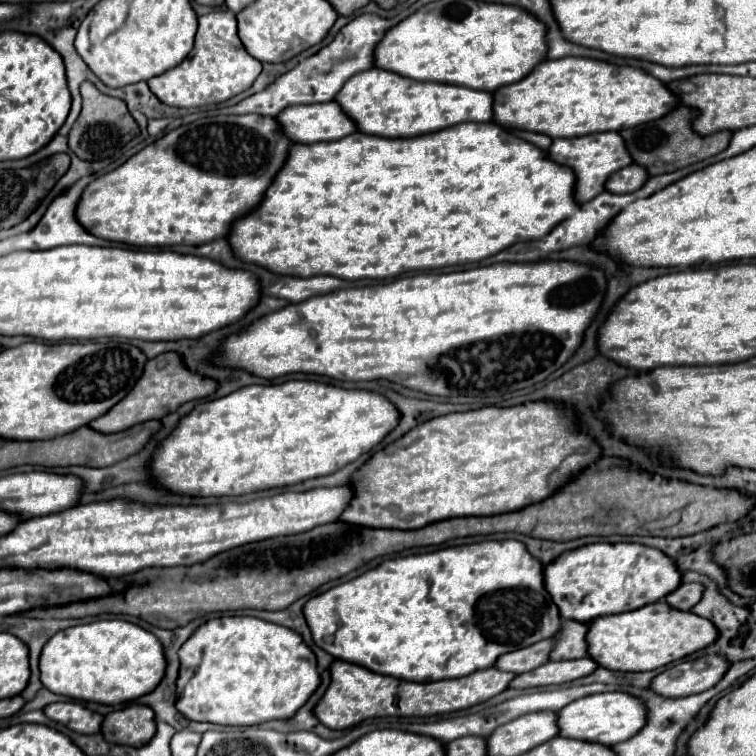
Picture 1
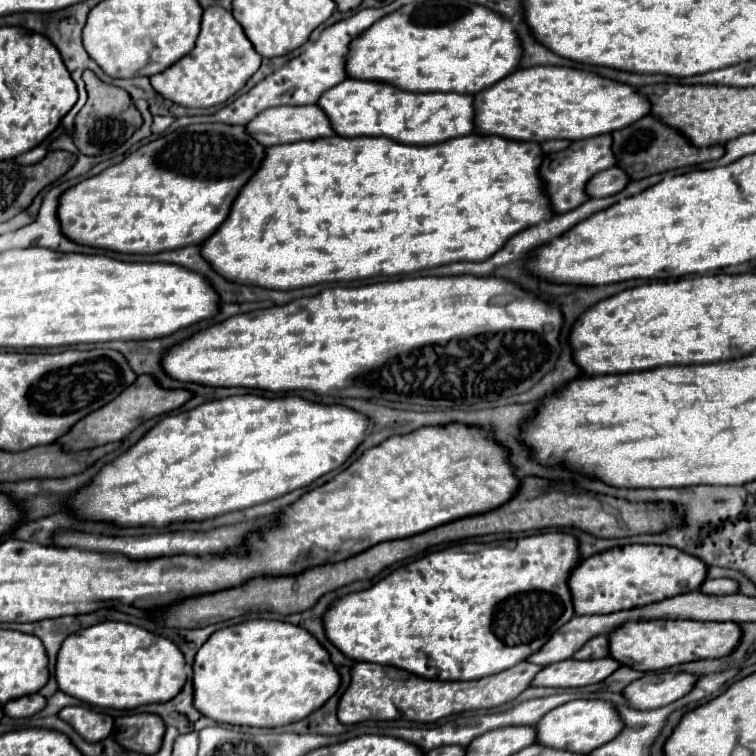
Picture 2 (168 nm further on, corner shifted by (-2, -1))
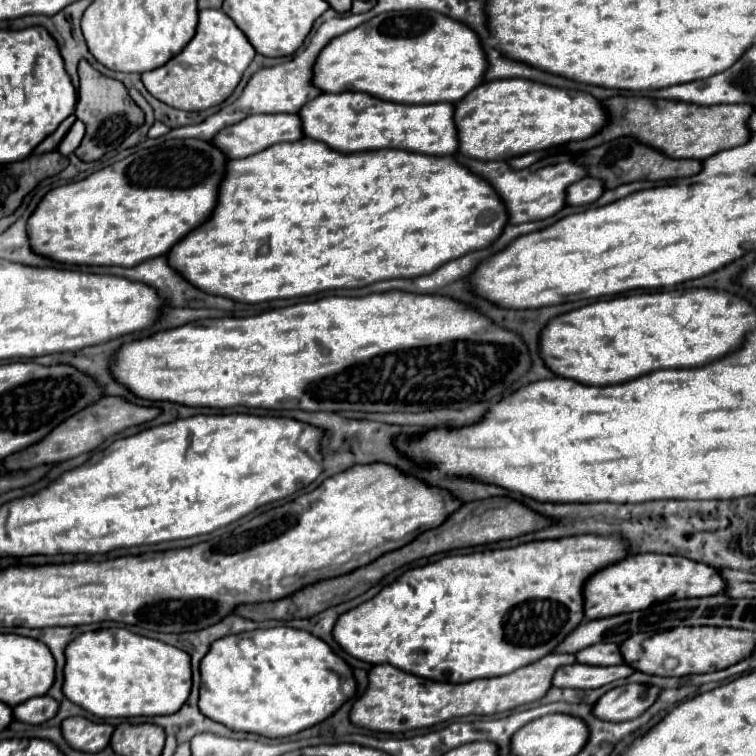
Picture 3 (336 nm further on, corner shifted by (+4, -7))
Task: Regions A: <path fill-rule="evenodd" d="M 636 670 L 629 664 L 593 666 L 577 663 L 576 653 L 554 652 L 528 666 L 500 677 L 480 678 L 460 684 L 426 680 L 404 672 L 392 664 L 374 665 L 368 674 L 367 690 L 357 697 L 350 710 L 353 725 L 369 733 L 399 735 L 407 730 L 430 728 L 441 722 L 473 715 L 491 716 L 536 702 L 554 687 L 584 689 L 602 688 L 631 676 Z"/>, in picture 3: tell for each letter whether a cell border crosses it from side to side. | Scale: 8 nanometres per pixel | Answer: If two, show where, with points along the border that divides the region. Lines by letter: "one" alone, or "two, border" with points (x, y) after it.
A: two, border (576, 663), (562, 665), (552, 675), (552, 685)

